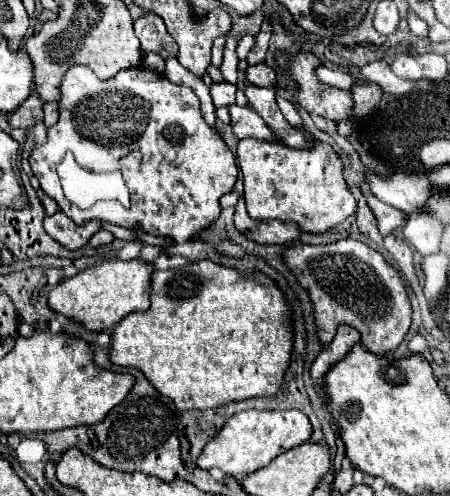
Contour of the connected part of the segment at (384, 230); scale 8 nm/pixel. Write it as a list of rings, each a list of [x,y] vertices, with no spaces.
[[[362,189],[362,193],[364,193],[364,197],[366,197],[366,203],[368,203],[370,211],[372,211],[374,217],[376,217],[378,231],[380,231],[382,235],[390,235],[394,229],[398,229],[398,227],[402,227],[402,225],[406,223],[406,213],[404,213],[404,211],[400,211],[400,209],[396,209],[396,207],[392,207],[392,205],[382,203],[382,201],[380,201],[374,193],[370,193],[368,189],[366,189],[366,191]]]

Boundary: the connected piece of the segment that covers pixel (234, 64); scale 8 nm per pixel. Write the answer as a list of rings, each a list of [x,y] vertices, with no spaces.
[[[229,37],[224,47],[224,61],[220,65],[220,71],[228,83],[236,83],[236,69],[238,69],[238,57],[236,57],[236,45],[239,39]]]

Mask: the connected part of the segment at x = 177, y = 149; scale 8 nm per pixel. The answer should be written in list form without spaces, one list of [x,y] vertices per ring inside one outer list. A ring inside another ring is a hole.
[[[74,65],[64,73],[60,83],[60,119],[56,125],[48,127],[48,137],[44,143],[36,145],[30,153],[30,165],[40,181],[40,187],[46,195],[50,195],[62,213],[66,213],[76,225],[84,225],[94,219],[108,219],[108,223],[128,227],[128,229],[142,229],[146,233],[168,237],[174,243],[182,245],[190,241],[194,235],[200,235],[220,217],[220,197],[232,191],[238,165],[234,153],[228,145],[218,137],[216,129],[208,127],[202,121],[198,97],[188,87],[172,85],[164,75],[158,75],[152,69],[136,67],[124,69],[116,77],[108,81],[100,81],[92,69],[86,65]],[[72,153],[80,155],[80,161],[88,161],[88,169],[94,171],[114,171],[118,169],[124,175],[124,183],[130,191],[130,207],[122,203],[94,203],[90,209],[82,211],[72,205],[60,187],[60,179],[68,179],[68,157]]]

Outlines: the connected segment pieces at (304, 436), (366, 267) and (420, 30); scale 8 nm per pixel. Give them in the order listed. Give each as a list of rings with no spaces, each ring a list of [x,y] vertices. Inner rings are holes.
[[[242,411],[236,413],[224,427],[206,443],[198,457],[200,469],[218,467],[230,477],[246,477],[248,473],[268,465],[280,453],[306,443],[312,435],[312,425],[302,411]]]
[[[342,239],[330,245],[292,245],[286,247],[284,263],[302,289],[306,289],[312,307],[316,333],[322,345],[328,345],[340,323],[360,331],[362,343],[374,355],[394,351],[406,337],[412,323],[410,299],[398,271],[386,263],[382,253],[356,239]]]
[[[414,11],[408,13],[408,27],[410,27],[410,31],[412,31],[414,35],[418,35],[418,37],[428,37],[428,25],[426,25],[426,21],[422,21]]]

